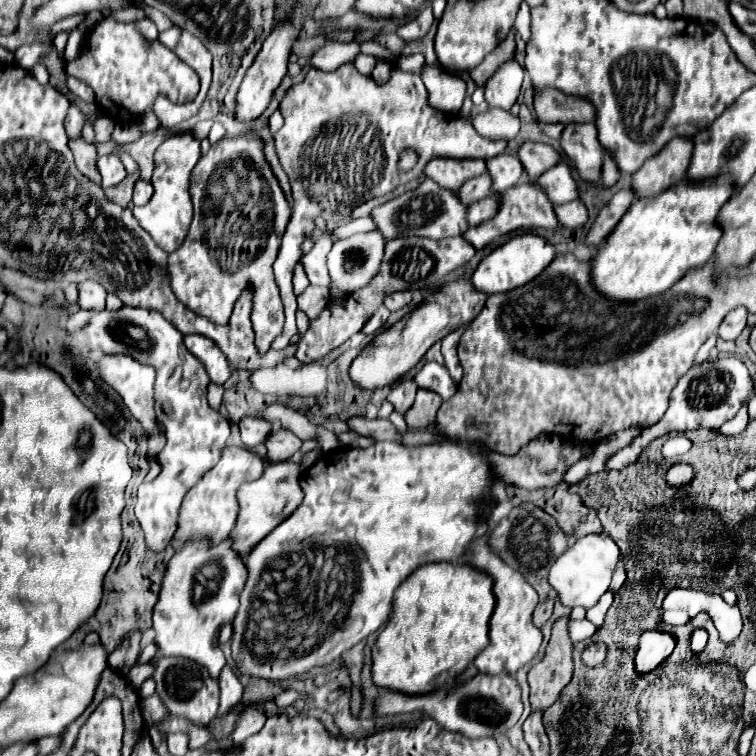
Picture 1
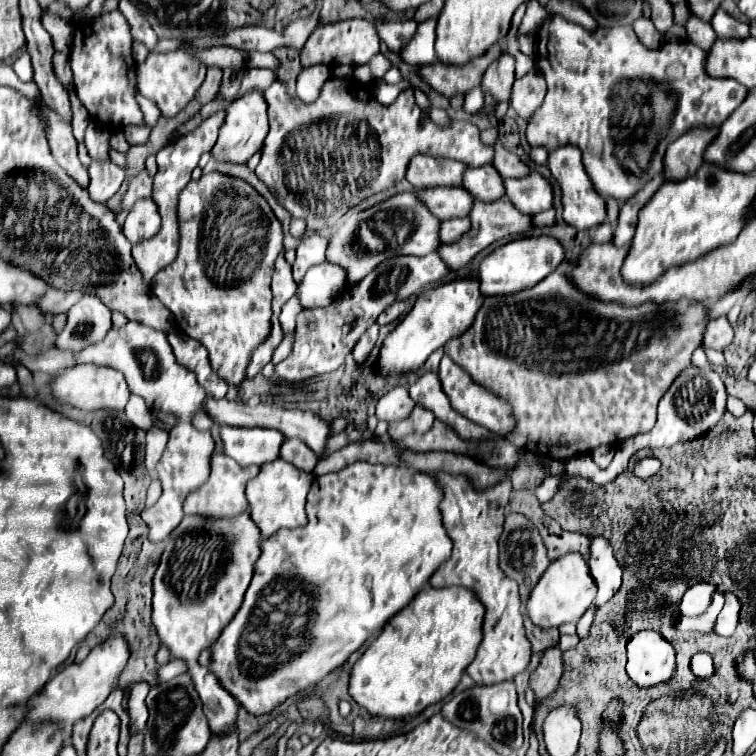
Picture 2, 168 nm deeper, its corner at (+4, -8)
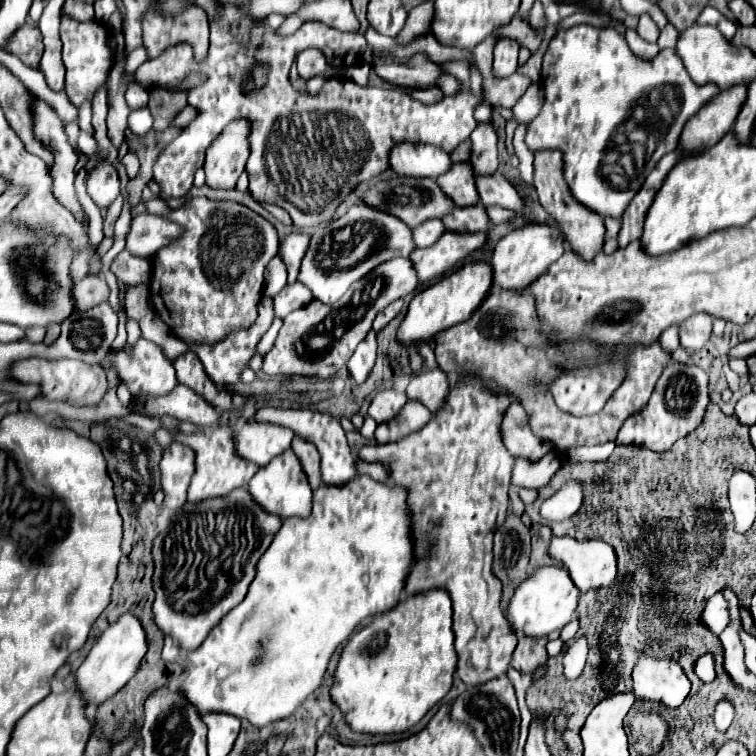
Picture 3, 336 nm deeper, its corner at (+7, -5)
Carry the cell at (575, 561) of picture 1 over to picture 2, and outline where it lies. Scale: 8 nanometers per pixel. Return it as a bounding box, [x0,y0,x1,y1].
[528,553,596,627]

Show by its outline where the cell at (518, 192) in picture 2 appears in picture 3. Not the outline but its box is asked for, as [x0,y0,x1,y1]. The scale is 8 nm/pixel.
[477,174,523,210]

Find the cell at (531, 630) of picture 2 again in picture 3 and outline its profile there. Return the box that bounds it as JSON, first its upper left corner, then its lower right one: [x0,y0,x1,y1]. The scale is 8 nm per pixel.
[511,636,547,674]

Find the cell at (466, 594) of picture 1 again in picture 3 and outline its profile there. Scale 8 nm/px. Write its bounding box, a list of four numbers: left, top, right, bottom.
[329,590,457,734]

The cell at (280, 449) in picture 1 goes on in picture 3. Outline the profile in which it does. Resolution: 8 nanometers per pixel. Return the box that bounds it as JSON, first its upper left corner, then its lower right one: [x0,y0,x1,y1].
[291,436,322,490]

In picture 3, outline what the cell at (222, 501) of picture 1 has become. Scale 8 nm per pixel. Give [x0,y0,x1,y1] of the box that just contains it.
[181,426,259,502]

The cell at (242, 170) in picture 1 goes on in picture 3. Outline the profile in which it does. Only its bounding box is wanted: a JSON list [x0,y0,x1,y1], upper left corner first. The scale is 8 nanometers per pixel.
[145,198,279,344]

